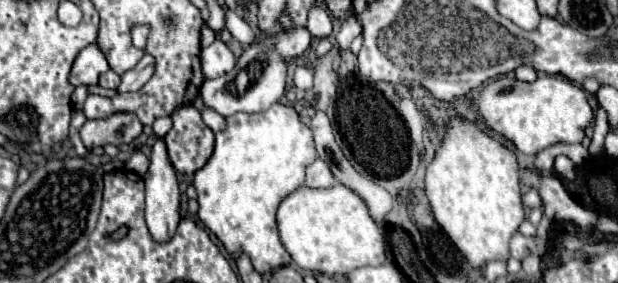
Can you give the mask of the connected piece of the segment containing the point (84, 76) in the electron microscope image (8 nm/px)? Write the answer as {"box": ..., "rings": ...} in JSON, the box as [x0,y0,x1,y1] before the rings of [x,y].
{"box":[70,44,110,86],"rings":[[[90,44],[74,60],[74,66],[70,72],[70,84],[74,84],[74,86],[98,84],[100,74],[104,74],[106,70],[110,70],[106,56],[102,54],[102,50],[96,44]]]}

